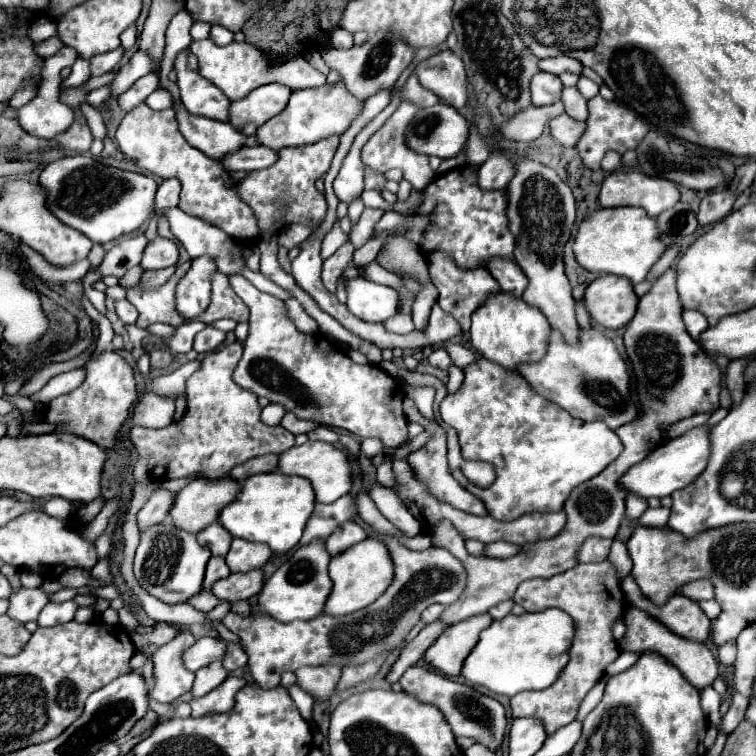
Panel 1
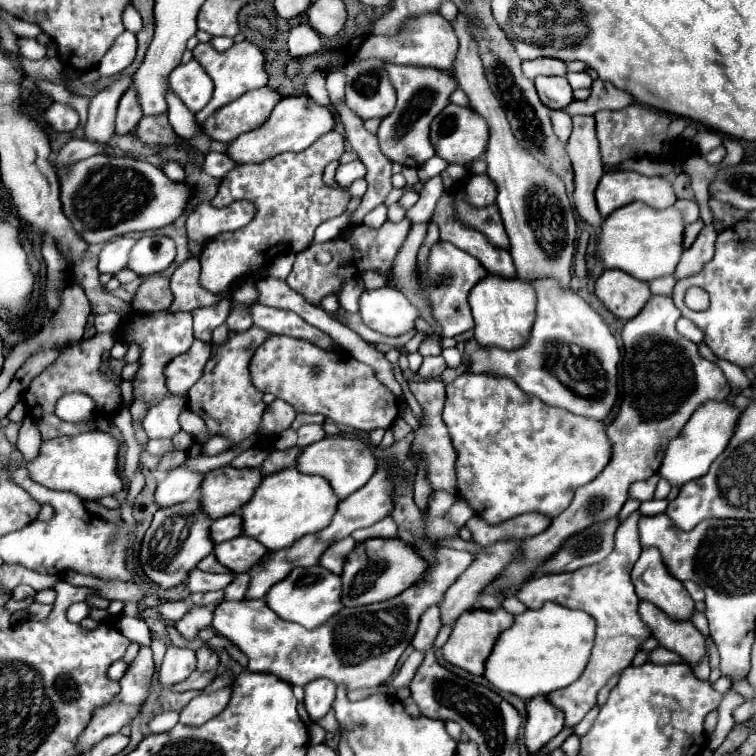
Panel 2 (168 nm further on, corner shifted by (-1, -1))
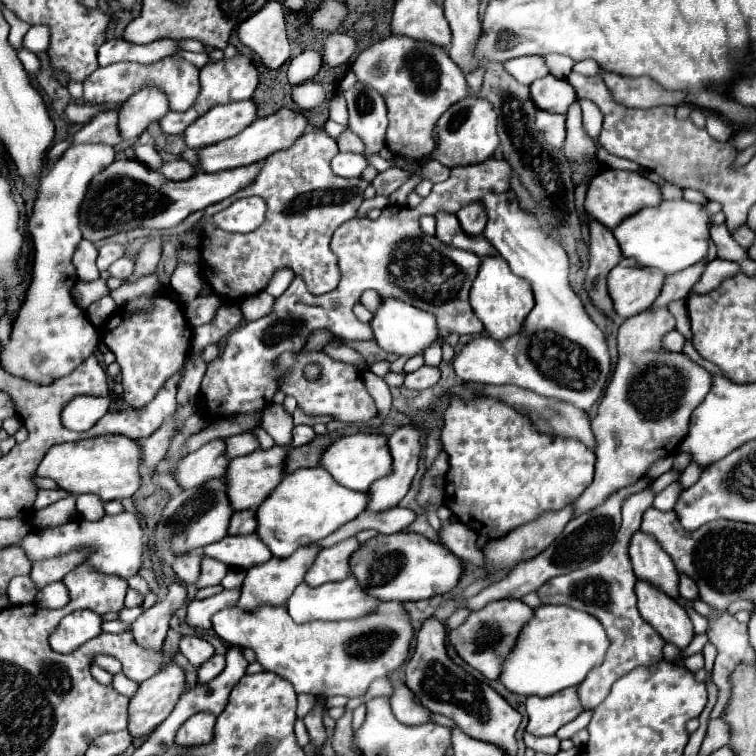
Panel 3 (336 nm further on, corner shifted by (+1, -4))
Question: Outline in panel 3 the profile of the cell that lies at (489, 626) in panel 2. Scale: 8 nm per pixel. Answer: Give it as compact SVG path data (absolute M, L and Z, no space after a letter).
M498 600L472 612L464 624L448 634L448 640L466 664L484 674L488 680L496 680L502 660L510 654L510 648L514 646L514 636L518 636L518 628L522 628L522 624L530 620L530 616L532 608L528 608L520 600Z

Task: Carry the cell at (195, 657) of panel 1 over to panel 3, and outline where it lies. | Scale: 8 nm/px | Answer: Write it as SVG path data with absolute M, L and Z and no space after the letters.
M176 662L144 680L128 706L128 730L132 736L144 736L162 724L184 692L186 672Z

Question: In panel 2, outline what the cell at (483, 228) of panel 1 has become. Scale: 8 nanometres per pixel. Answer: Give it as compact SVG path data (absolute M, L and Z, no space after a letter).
M456 193L456 215L462 223L466 223L468 227L482 231L492 245L498 245L500 249L508 249L508 235L504 231L500 213L496 205L490 207L482 207L482 209L474 209L470 207L464 197L460 197L460 193Z

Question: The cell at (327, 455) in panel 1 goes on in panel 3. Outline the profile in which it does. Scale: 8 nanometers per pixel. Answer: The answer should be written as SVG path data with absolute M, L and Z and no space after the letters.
M352 434L338 438L322 452L320 466L326 468L334 476L334 480L344 488L366 492L374 480L386 476L392 470L392 458L388 454L386 440L388 440L386 436L376 436L376 434Z

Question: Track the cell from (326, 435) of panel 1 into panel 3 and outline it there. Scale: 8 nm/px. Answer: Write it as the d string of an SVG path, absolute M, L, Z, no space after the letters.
M294 426L294 446L304 446L316 438L316 432L312 426Z

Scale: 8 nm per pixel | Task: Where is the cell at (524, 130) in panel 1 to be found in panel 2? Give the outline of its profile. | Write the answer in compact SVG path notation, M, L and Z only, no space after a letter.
M596 79L592 85L592 93L586 101L574 101L566 107L568 115L594 115L602 109L624 109L632 105L632 97L620 89L616 89L610 81Z

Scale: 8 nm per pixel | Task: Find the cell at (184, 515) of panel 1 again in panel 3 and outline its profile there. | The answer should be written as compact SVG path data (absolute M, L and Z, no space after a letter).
M272 446L270 450L258 448L248 456L230 460L230 464L224 472L224 480L226 480L226 486L228 486L226 494L228 494L232 510L254 510L254 508L258 508L258 504L262 504L262 500L266 500L266 496L282 480L282 474L284 474L282 472L282 456L286 456L286 448Z

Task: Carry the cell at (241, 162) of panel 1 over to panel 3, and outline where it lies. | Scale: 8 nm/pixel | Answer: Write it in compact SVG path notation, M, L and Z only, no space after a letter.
M174 160L174 162L164 162L164 166L158 172L164 174L168 180L188 180L196 174L196 168L186 160Z

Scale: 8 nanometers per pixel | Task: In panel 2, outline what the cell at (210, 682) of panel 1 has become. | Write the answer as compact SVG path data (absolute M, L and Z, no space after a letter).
M200 647L196 651L196 657L198 657L198 665L196 665L198 671L210 671L218 667L218 655L210 647Z

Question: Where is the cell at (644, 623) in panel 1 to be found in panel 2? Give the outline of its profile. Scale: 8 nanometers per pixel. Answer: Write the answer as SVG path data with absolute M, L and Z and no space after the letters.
M640 601L640 617L650 627L652 635L660 641L660 645L680 653L688 665L698 663L704 657L704 637L692 625L692 621L670 619L664 611L648 601Z

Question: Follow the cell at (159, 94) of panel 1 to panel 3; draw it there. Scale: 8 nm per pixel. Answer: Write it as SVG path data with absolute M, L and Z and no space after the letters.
M142 86L120 108L118 128L124 142L136 140L152 122L164 118L166 112L170 112L166 94L160 88Z

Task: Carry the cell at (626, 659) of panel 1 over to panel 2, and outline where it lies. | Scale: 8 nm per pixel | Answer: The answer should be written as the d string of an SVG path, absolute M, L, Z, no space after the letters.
M660 647L660 649L656 649L656 651L650 653L650 661L652 663L682 663L684 659L678 653L672 653L672 651Z

